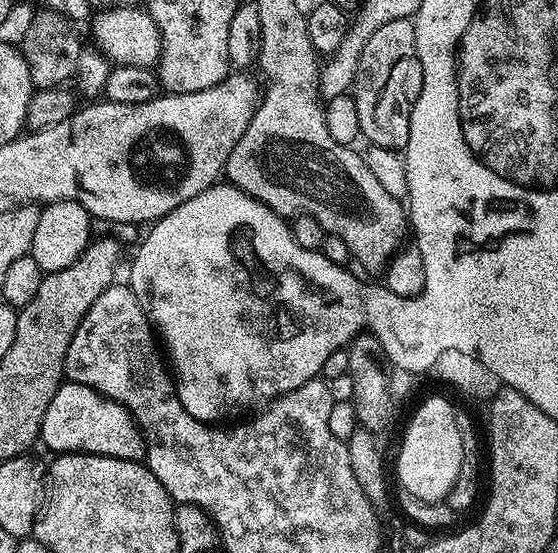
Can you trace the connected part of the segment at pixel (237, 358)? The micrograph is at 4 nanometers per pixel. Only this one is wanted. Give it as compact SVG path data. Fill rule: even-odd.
M215 184L204 192L192 196L184 204L180 204L172 212L168 212L157 222L149 227L146 239L138 246L138 255L134 258L134 263L130 266L130 279L128 285L130 290L140 300L142 311L150 319L151 327L156 331L165 353L168 355L169 365L172 367L172 377L178 387L180 404L196 420L211 424L222 420L229 410L234 410L237 406L258 406L254 408L265 408L282 395L292 392L299 382L307 382L321 375L324 368L324 360L332 356L332 352L346 348L364 328L364 306L350 306L350 294L354 294L354 289L360 285L358 278L350 278L350 270L344 266L332 264L322 253L308 248L300 248L292 236L289 225L274 214L262 202L257 202L255 198L249 198L242 190L237 190L235 186L229 184ZM346 314L354 318L354 326L346 322ZM270 330L274 333L276 341L282 345L282 354L286 359L282 362L282 382L278 378L270 375L270 362L262 358L262 350L270 346Z

